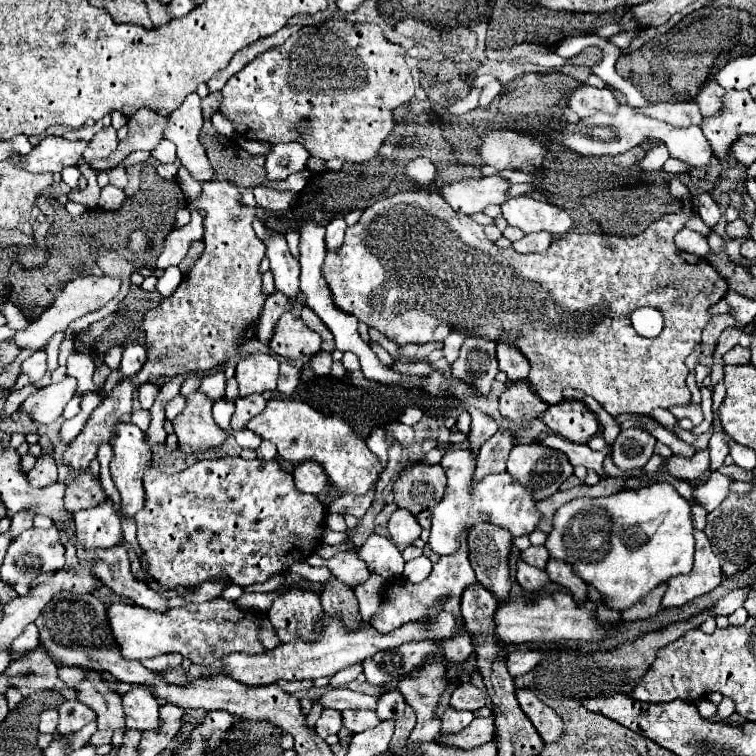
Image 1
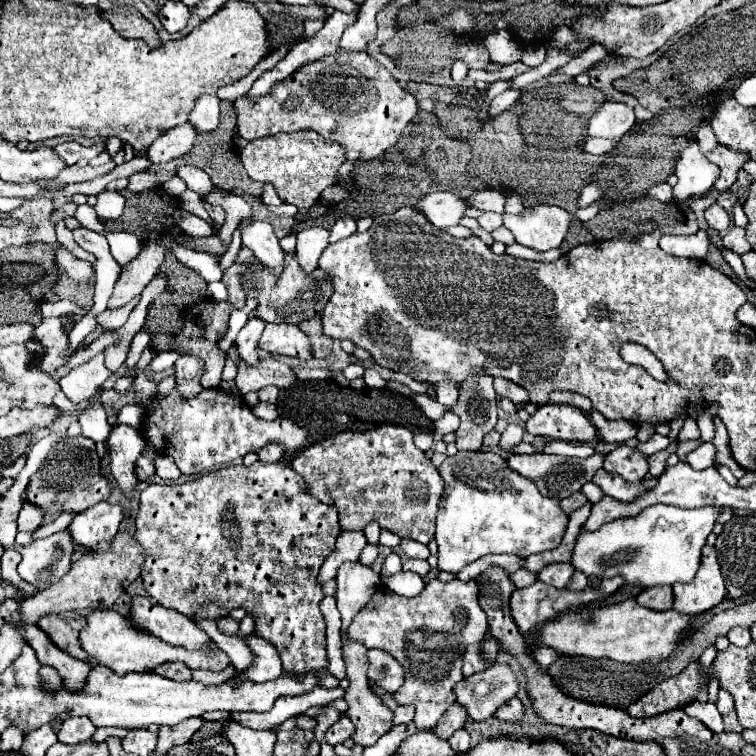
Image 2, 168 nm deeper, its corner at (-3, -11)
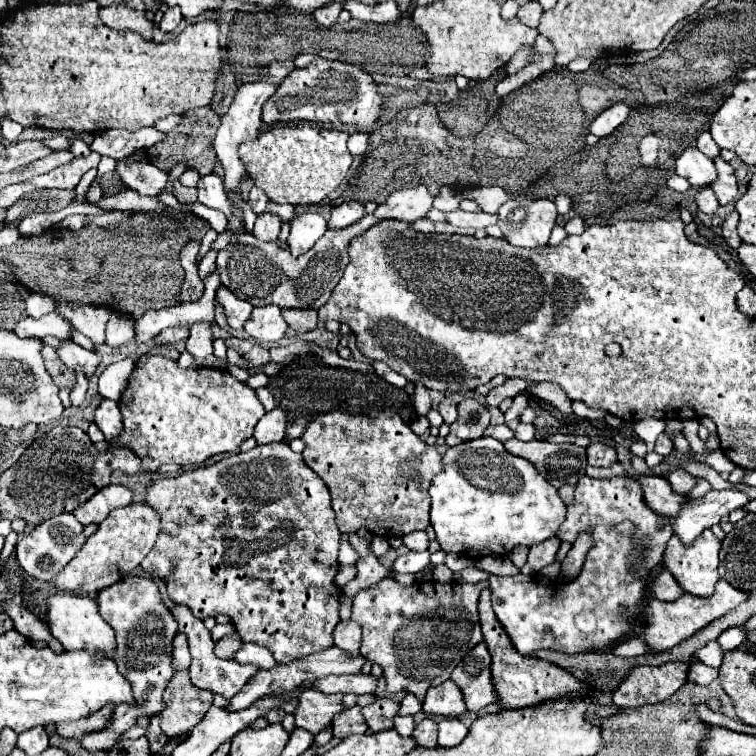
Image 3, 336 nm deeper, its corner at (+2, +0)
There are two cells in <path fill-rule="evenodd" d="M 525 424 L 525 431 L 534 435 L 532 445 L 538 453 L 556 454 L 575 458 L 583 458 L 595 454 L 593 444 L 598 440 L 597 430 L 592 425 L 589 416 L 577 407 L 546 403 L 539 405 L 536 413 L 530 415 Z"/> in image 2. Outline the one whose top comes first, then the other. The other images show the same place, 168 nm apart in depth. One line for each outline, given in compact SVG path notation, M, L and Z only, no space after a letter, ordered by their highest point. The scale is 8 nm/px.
M539 405L536 413L529 418L525 431L530 435L574 444L594 444L598 440L597 430L589 416L571 405Z
M539 435L534 437L534 447L538 450L538 453L556 454L561 456L569 456L575 458L583 458L592 456L595 454L593 444L588 443L568 443L566 441L558 440L546 440Z

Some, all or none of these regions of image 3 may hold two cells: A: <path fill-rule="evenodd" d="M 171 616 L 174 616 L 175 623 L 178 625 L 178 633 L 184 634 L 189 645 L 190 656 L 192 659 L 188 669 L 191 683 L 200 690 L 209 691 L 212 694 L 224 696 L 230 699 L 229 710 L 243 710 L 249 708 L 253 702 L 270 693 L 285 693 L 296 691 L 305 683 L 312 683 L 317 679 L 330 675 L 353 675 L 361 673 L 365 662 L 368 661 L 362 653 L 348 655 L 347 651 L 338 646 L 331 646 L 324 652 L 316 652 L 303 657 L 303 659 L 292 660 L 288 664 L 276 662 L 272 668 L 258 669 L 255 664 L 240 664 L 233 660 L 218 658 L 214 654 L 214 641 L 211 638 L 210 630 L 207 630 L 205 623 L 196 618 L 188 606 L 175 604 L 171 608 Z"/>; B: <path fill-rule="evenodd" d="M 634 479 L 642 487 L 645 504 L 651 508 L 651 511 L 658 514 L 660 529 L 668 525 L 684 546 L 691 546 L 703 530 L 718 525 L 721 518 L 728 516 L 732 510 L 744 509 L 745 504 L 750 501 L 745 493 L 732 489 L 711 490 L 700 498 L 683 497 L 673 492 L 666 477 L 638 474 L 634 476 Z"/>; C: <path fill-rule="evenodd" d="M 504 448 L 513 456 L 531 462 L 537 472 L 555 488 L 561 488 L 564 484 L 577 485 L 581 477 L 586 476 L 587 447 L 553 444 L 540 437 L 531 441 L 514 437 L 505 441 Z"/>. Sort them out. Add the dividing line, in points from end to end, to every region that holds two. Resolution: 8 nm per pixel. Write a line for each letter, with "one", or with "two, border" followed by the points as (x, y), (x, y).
A: two, border (258, 669), (245, 684), (230, 699)
B: two, border (686, 497), (675, 515), (658, 515)
C: one

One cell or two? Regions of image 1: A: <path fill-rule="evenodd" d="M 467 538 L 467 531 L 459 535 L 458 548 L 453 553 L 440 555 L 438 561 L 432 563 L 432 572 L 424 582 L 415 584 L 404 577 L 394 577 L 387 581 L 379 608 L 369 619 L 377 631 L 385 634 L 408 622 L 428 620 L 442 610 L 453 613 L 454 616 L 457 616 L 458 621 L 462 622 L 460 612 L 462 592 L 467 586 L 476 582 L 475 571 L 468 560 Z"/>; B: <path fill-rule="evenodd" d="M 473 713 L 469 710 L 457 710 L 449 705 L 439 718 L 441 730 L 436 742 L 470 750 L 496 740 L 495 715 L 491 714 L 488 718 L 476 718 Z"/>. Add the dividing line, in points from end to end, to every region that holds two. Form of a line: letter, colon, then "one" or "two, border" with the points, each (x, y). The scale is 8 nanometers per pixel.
A: one
B: two, border (473, 716), (467, 725), (457, 733), (445, 736), (440, 735)

